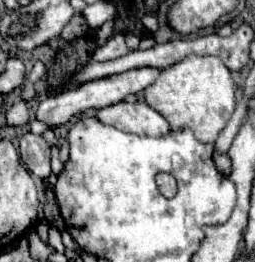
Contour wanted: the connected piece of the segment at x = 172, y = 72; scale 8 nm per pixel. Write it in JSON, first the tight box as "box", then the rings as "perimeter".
{"box":[145,55,235,143],"perimeter":[[[191,55],[163,69],[157,81],[145,89],[145,101],[169,121],[173,131],[191,129],[201,143],[213,143],[235,111],[235,81],[219,57]]]}

